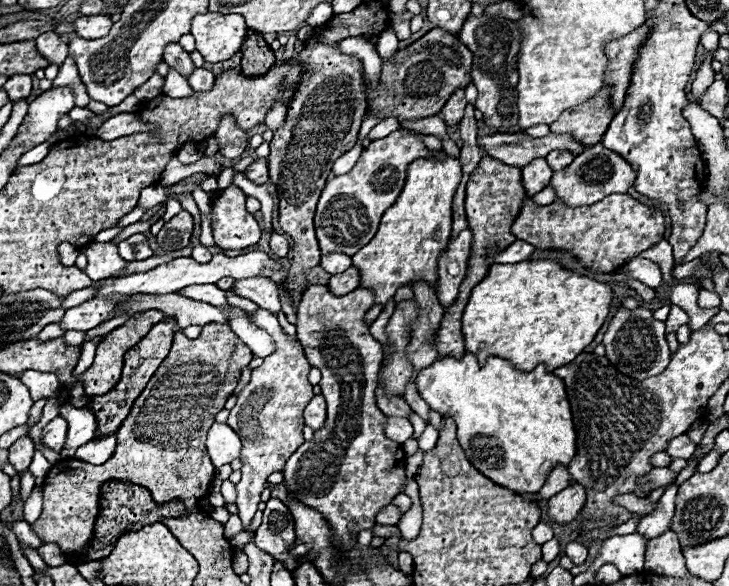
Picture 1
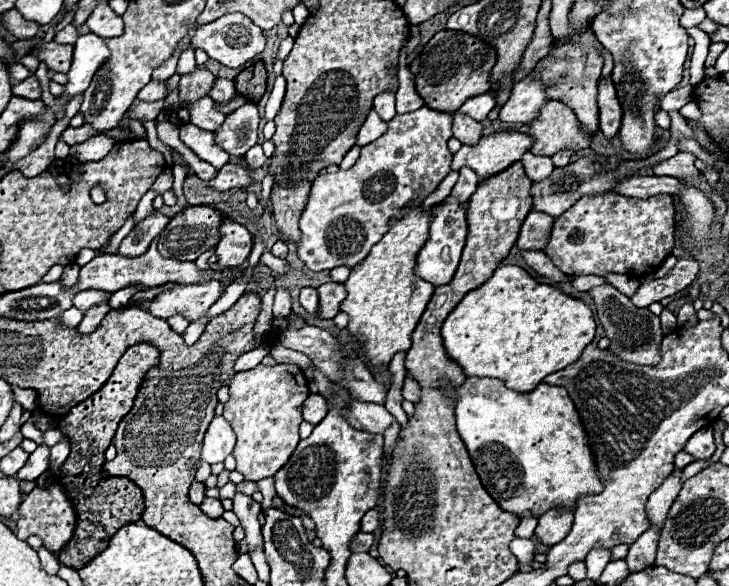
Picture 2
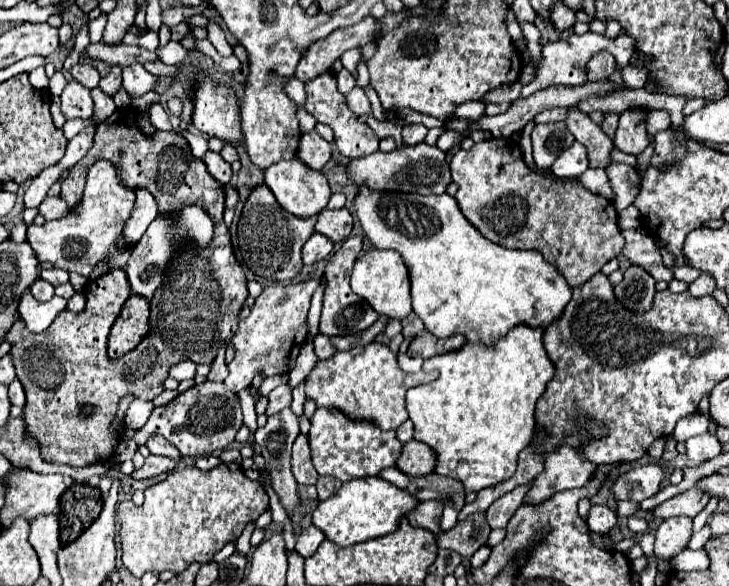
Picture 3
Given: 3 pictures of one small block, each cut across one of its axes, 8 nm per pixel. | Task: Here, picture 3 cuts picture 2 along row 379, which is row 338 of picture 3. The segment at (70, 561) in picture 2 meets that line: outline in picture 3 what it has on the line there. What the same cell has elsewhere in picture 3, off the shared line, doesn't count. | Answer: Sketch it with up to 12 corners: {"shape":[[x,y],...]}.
{"shape":[[132,294],[116,318],[108,356],[134,350],[150,332],[150,302]]}

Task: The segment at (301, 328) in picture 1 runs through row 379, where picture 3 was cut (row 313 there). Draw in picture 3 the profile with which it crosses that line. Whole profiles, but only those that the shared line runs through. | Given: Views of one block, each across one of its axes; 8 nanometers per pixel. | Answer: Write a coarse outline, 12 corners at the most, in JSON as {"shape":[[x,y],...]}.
{"shape":[[362,236],[324,268],[320,334],[358,334],[378,320],[350,288]]}

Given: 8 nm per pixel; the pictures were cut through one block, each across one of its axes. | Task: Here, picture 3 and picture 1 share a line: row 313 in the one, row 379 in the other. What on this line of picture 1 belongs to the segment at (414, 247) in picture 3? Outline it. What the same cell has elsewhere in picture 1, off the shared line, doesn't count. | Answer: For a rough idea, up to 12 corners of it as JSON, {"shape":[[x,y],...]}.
{"shape":[[444,356],[418,372],[474,468],[516,494],[576,454],[544,364]]}

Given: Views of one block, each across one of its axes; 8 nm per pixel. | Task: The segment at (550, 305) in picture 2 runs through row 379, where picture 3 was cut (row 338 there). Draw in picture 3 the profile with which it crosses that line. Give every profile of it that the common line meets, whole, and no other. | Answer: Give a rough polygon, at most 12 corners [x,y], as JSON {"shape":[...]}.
{"shape":[[542,328],[428,358],[408,390],[436,472],[508,480],[556,368]]}

